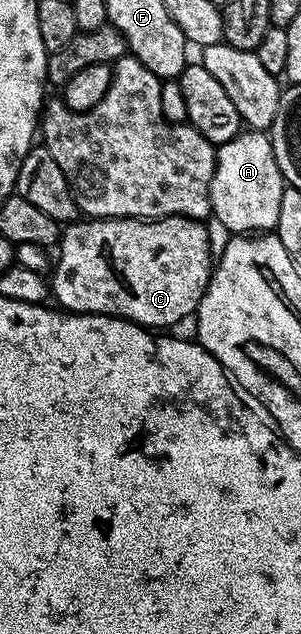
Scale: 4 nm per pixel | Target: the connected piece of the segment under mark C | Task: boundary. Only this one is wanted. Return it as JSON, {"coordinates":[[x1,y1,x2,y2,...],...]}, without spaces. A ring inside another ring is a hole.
{"coordinates":[[166,216,165,218,161,218,160,220,113,220,110,218,83,218,78,222,72,222,66,227,62,229,61,239,57,245,57,251,59,251,59,261,55,264,55,277,52,275,49,280,49,288,53,293,53,300,55,296,54,303,58,305,60,309,66,310,68,312,90,312,92,314,98,314,101,316,118,316,121,320,129,320,133,324,141,324,144,328,148,330,167,330,170,324,175,324,178,320,183,320,187,315,198,313,199,303,201,302,201,298,205,294,205,290,207,289,207,283,211,281,211,274,213,271,213,252,211,256,211,236,207,233,208,225,204,223,202,220,191,220,188,216]]}

